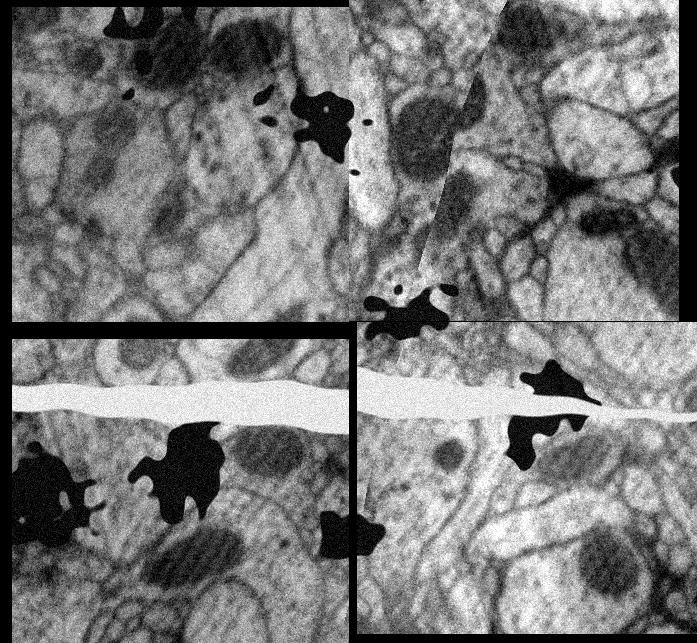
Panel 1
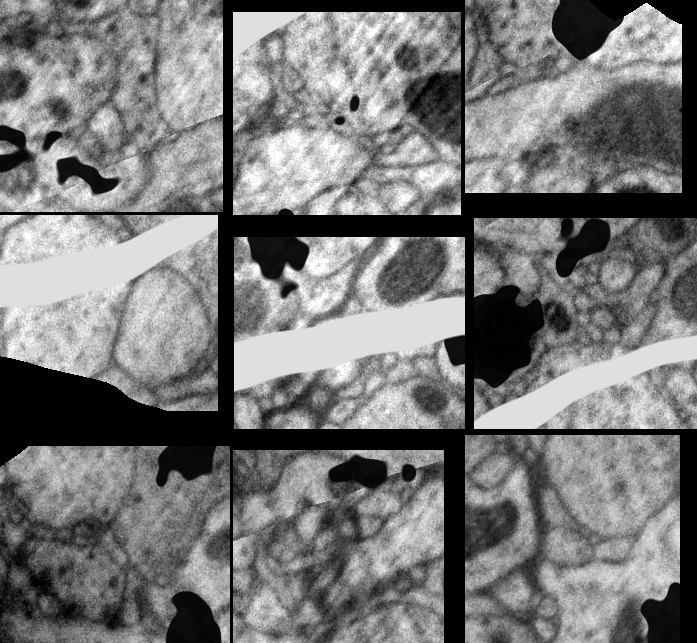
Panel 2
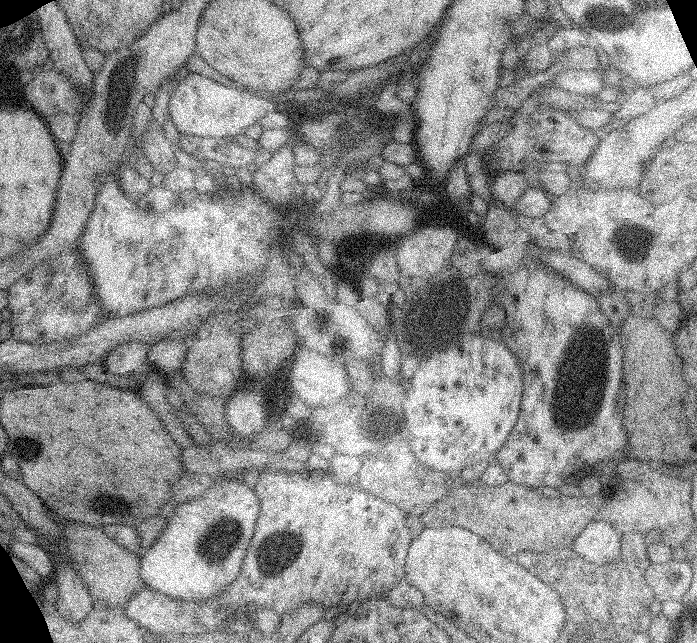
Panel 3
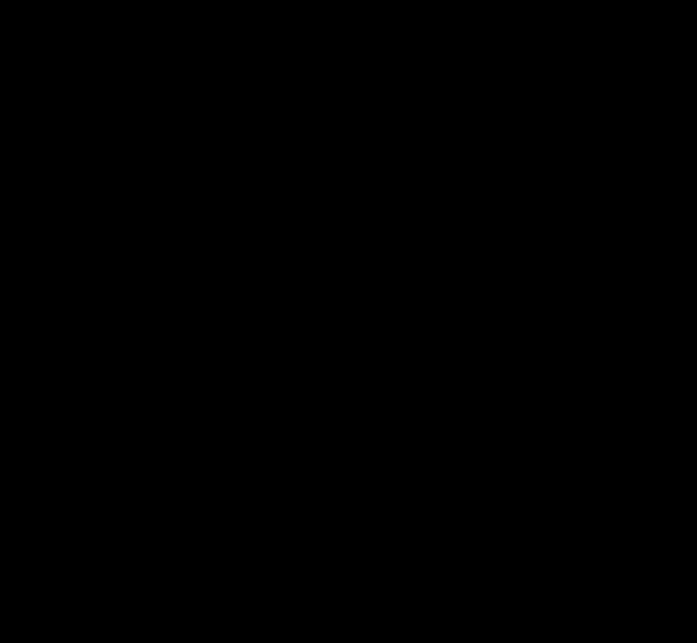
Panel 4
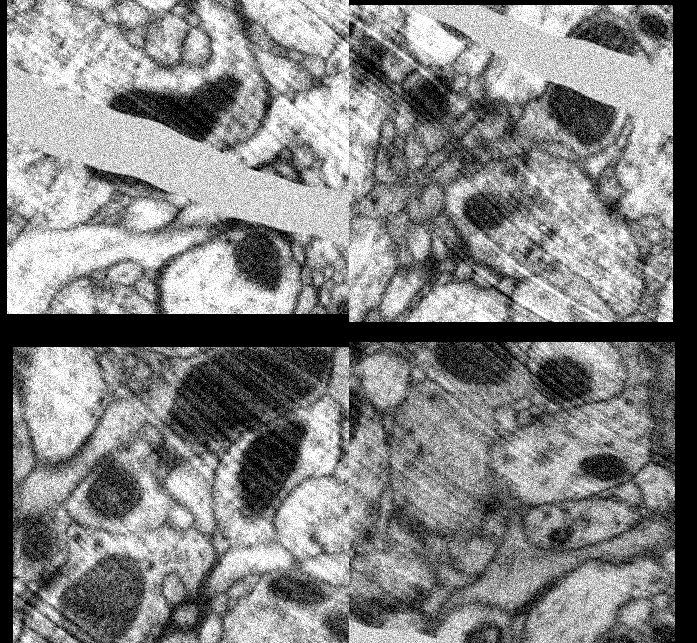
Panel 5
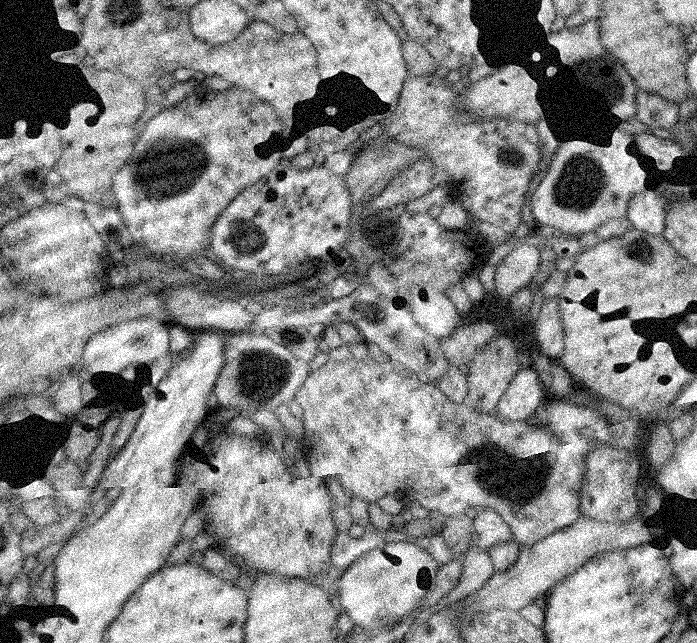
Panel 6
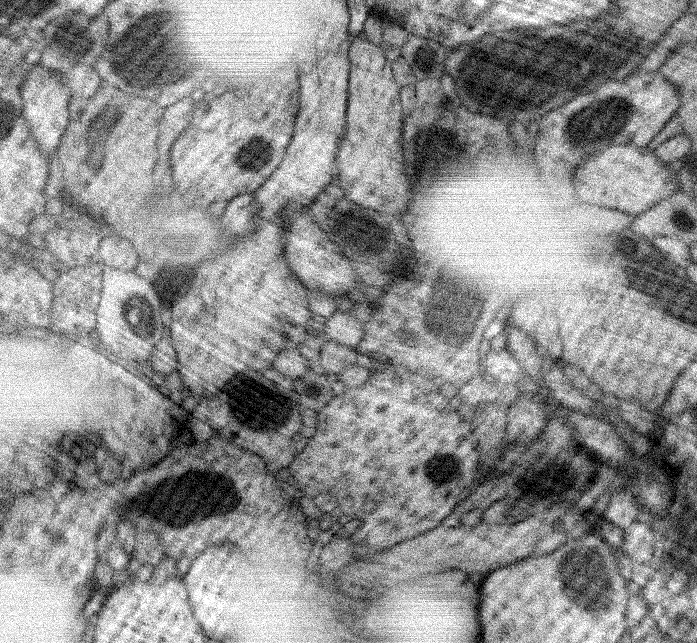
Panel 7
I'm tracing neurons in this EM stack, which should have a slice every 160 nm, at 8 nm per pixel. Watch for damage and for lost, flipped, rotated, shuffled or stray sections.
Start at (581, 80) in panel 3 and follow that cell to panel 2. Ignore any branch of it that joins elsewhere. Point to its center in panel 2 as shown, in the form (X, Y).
(266, 614)

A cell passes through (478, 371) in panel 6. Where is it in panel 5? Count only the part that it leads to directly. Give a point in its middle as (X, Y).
(164, 37)

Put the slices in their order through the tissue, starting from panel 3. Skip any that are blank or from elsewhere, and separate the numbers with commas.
3, 6, 2, 5, 7, 1

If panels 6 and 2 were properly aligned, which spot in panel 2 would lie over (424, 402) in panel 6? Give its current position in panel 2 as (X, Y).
(428, 18)

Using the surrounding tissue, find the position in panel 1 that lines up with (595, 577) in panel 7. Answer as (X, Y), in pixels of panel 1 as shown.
(621, 554)

